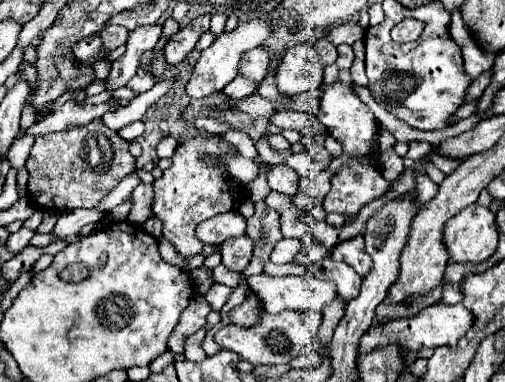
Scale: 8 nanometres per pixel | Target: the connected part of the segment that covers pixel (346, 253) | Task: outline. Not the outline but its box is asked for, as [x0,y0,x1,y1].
[331,237,373,277]

